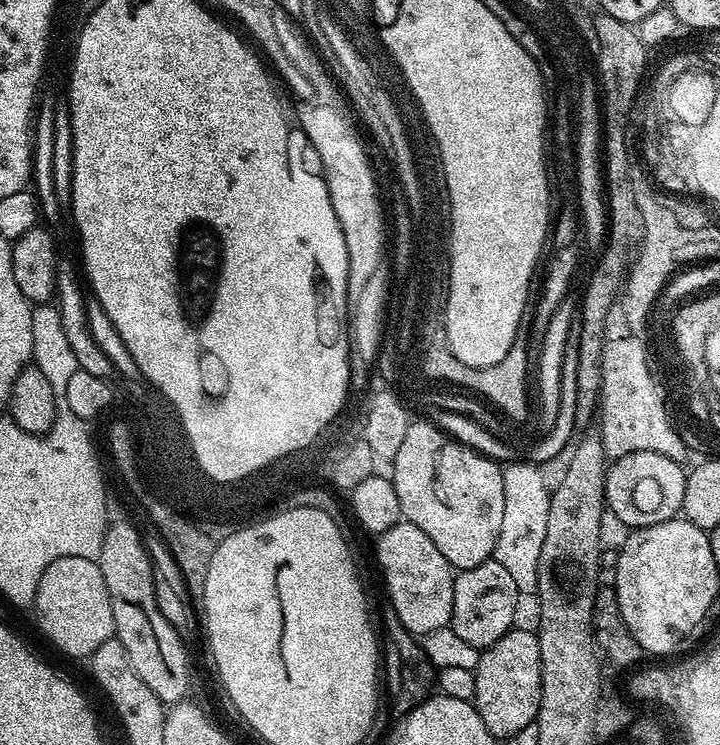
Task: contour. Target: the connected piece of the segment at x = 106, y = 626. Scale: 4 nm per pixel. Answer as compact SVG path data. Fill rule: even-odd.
M58 558L58 562L50 562L38 582L34 613L40 623L40 632L60 652L68 656L84 656L91 658L102 646L102 642L113 639L116 635L114 626L114 610L110 610L110 594L106 590L106 582L102 578L99 563L86 558Z

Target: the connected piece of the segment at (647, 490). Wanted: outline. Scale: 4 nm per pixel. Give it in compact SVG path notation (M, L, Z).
M650 450L612 460L608 465L608 475L604 477L607 511L628 524L629 529L645 528L673 519L684 507L686 472L680 468L683 468L681 461L671 460L662 454L650 454Z

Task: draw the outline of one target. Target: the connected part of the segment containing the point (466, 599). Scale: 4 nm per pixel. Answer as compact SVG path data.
M495 558L482 562L473 568L463 569L453 582L453 614L450 623L454 634L478 650L489 648L498 638L511 632L516 620L516 607L522 594L514 586L514 581Z

